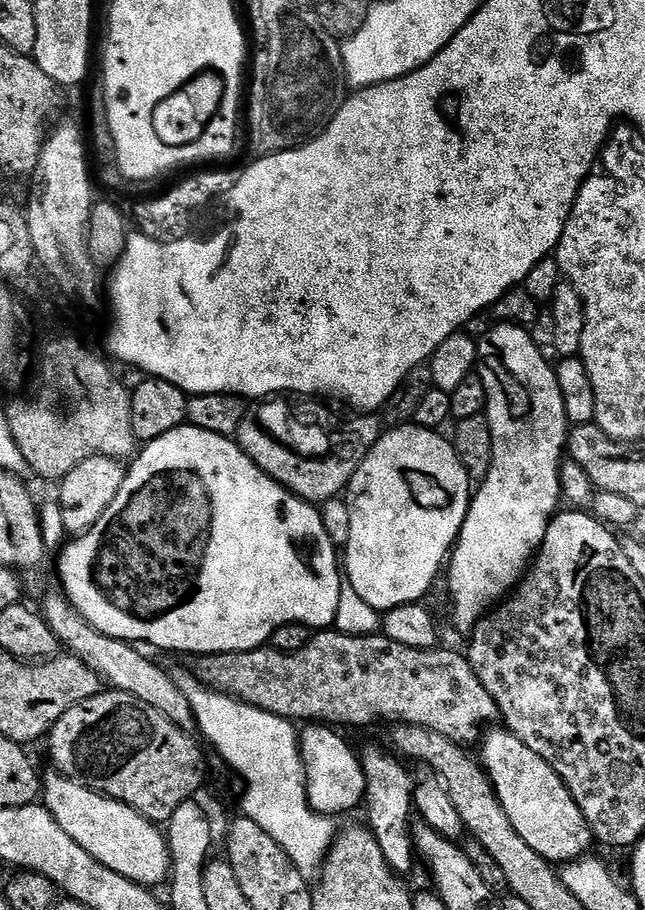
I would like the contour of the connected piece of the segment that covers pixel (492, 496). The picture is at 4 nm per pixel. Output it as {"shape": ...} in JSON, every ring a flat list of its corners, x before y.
{"shape":[[496,322,493,325,478,340,478,375,486,386,486,419,492,435,492,461,490,470,475,489,466,522,446,564,448,592,452,595,452,624,464,634,472,633,476,623,515,589,540,551,548,524,562,504,560,475,570,435,555,367,551,363,548,365,531,334,519,328,519,323]]}

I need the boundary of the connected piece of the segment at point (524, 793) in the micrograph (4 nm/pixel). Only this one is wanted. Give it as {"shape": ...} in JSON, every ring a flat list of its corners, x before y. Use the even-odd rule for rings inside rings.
{"shape":[[500,728,485,734,478,759,488,773,502,810,506,810,506,818,510,818,510,826,514,826,518,838,523,838,530,850,542,854,544,860,567,862,581,859,591,849,588,847,593,847,594,841,586,818,578,802,574,802,566,782,553,770,550,762,546,762,546,758,534,754,526,742]]}

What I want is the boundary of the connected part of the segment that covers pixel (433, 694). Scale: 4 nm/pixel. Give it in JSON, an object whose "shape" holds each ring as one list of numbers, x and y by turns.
{"shape":[[320,630,308,640,306,646,294,652,280,652,265,646,252,652,200,656,194,673,210,689,293,722,308,720,304,722,366,726,378,718,390,720,392,724,420,725,462,744,475,736,483,722,497,719,499,708,474,674,467,657,461,651,458,653,442,648,402,646,380,632,350,635,337,630]]}

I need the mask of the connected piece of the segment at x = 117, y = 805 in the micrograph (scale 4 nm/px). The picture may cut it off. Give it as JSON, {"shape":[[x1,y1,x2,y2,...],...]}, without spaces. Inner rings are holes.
{"shape":[[55,770,45,771,42,776,42,803,51,816,56,819,58,826,86,850,86,854,98,861,102,866,114,870,119,876,125,876,127,880,132,880,136,884,145,886,156,886,169,879,172,867,172,858,168,855,168,842,165,833,161,831,152,821,147,820,138,810,126,806,122,802,112,800,109,796,103,796,101,792,96,792,92,788,85,788,77,780,72,780]]}

